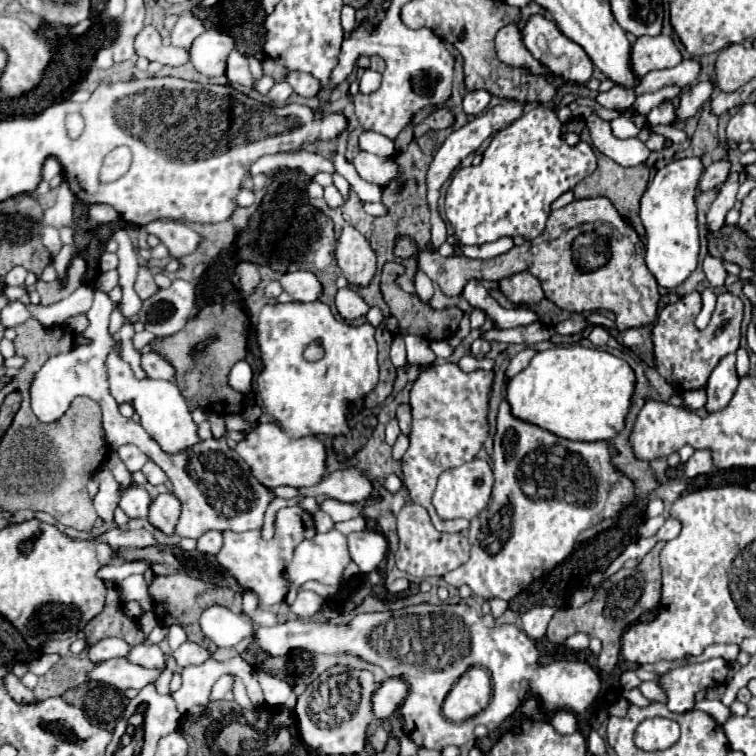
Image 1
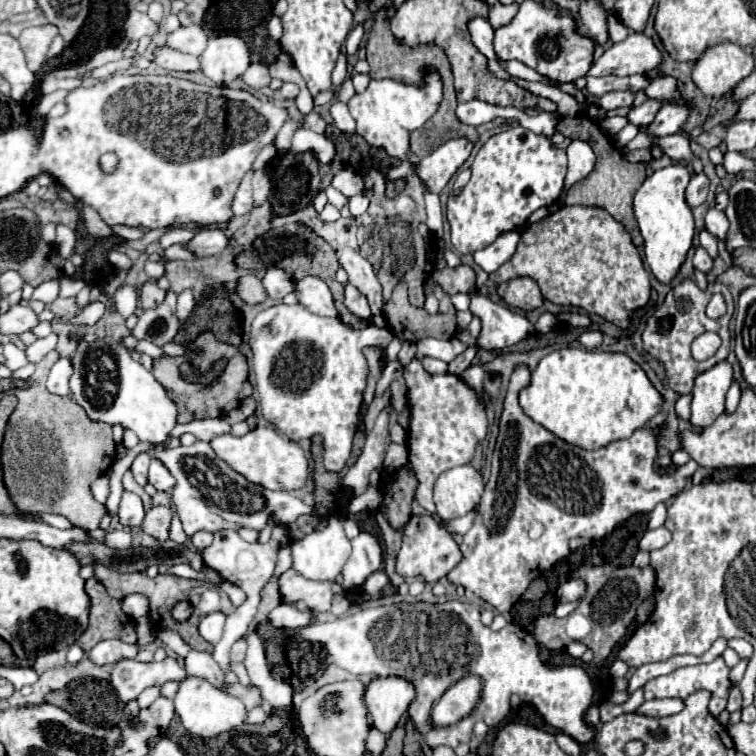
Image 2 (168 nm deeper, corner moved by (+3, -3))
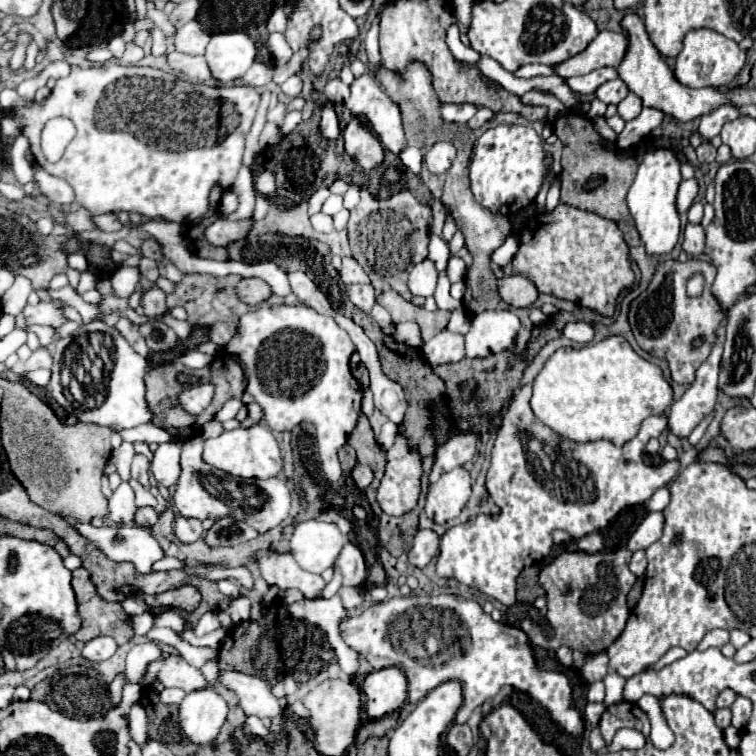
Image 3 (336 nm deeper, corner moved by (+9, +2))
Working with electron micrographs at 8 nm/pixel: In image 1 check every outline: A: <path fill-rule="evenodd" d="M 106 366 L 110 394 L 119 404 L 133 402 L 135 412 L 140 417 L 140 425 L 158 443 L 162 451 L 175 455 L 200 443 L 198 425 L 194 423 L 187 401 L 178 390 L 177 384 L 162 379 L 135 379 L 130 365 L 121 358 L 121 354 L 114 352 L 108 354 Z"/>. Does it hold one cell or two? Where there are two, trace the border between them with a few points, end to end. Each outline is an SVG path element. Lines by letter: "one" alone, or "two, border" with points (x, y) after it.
A: one

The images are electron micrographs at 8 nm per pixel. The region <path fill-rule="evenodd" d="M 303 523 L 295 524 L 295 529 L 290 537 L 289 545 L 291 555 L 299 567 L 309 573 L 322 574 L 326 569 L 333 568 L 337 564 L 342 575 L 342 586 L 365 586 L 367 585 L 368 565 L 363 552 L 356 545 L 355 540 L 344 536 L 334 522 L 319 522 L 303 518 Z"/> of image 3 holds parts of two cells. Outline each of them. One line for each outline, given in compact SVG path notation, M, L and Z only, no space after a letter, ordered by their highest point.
M303 518L303 523L295 524L295 529L290 537L289 545L291 555L299 567L309 573L322 574L326 569L333 568L338 555L341 554L348 537L344 536L334 522L319 522Z
M347 539L336 564L342 575L340 585L355 586L355 588L367 585L368 565L355 540Z

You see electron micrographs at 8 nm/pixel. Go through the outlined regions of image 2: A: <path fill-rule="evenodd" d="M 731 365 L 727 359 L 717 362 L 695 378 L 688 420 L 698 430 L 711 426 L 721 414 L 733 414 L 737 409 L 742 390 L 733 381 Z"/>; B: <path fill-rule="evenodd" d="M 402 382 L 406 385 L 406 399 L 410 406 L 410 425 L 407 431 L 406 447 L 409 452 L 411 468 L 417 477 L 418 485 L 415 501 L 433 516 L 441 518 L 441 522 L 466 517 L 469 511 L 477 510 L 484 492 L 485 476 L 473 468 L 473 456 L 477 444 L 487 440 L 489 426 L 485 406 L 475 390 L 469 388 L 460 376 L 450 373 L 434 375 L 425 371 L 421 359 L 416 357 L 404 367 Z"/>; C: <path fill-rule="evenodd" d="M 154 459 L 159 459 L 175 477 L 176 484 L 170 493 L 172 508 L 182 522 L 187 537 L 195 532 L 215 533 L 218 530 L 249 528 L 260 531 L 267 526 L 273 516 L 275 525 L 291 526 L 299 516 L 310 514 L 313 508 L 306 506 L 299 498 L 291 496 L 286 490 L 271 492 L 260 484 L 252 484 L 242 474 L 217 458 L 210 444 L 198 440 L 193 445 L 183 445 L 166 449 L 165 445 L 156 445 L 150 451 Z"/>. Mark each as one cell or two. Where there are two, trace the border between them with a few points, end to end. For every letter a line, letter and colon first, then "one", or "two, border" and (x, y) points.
A: two, border (733, 382), (726, 391), (724, 412)
B: two, border (472, 464), (466, 463), (450, 467), (436, 479), (433, 484), (435, 515)
C: one

